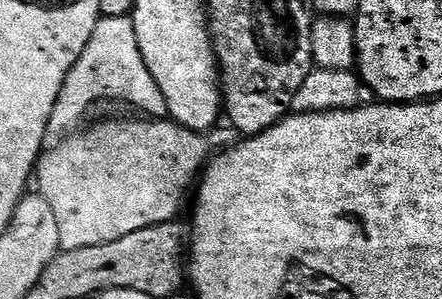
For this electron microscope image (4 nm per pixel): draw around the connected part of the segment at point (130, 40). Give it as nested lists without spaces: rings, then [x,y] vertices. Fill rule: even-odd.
[[[101,17],[96,23],[90,36],[90,44],[86,44],[82,56],[78,56],[74,68],[70,68],[62,84],[62,92],[58,92],[58,100],[54,104],[54,112],[48,125],[48,138],[59,140],[68,137],[81,125],[79,122],[83,120],[84,113],[103,98],[129,102],[130,105],[145,110],[148,113],[145,115],[156,120],[163,119],[168,113],[162,88],[154,84],[154,76],[150,76],[144,63],[131,17]]]

